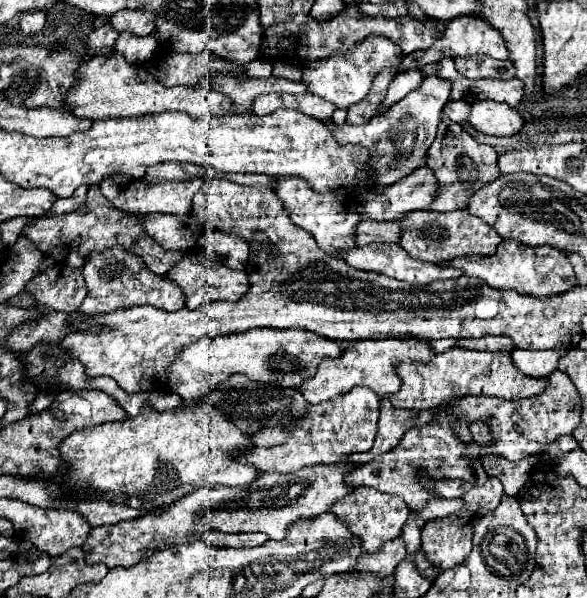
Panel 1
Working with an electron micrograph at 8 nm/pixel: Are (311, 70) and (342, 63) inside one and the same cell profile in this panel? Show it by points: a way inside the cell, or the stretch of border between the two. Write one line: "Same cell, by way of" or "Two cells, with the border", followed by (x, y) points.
Same cell, by way of (313, 74), (330, 66)

